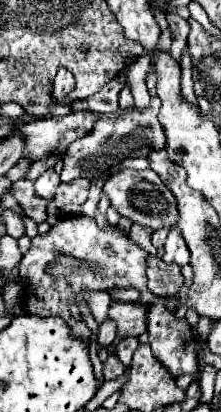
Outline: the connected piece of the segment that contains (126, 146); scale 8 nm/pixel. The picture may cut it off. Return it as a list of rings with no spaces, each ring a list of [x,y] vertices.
[[[152,97],[150,107],[146,109],[130,109],[124,115],[118,117],[100,117],[94,125],[94,129],[82,137],[76,139],[66,155],[64,155],[64,169],[60,173],[62,181],[74,181],[78,177],[96,177],[104,171],[108,171],[112,165],[122,163],[124,159],[134,159],[134,157],[148,157],[152,149],[164,149],[166,147],[166,135],[164,129],[158,121],[158,109],[160,101],[158,97]]]

